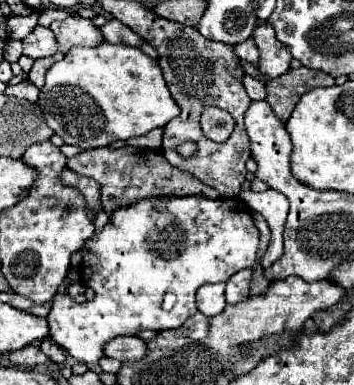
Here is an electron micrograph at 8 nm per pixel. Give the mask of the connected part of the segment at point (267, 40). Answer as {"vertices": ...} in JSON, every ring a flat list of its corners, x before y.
{"vertices":[[270,24,256,26,252,38,256,40,256,46,260,50,260,58,258,58,256,68,258,68,260,80,264,84,290,70,292,56,288,56,288,50,276,40]]}

